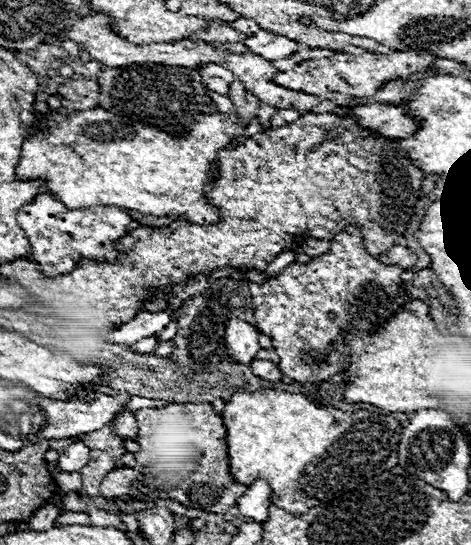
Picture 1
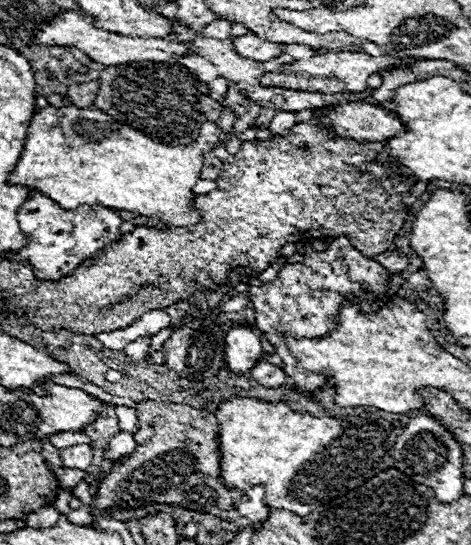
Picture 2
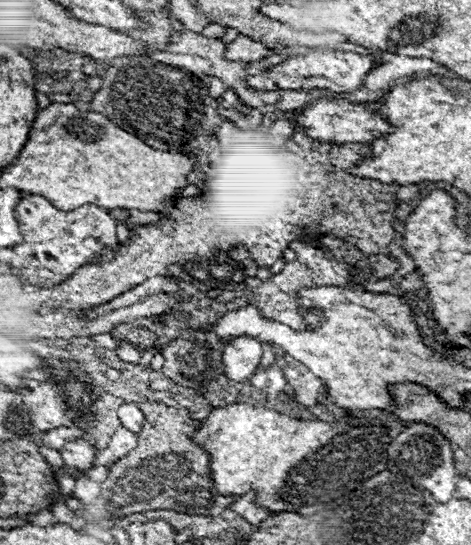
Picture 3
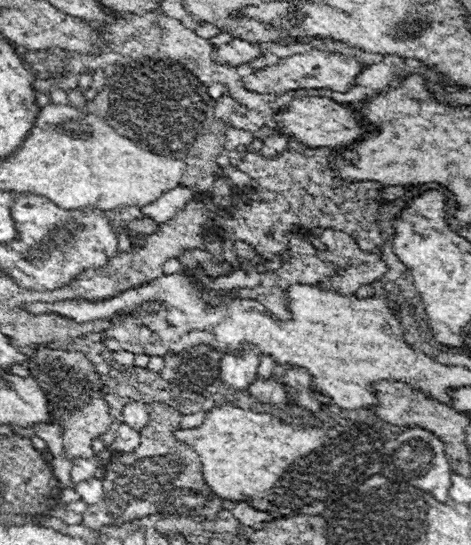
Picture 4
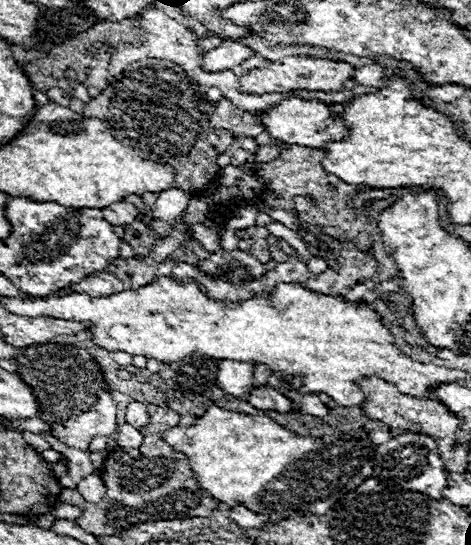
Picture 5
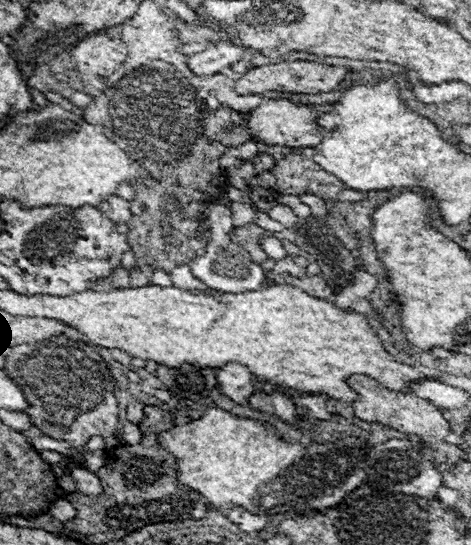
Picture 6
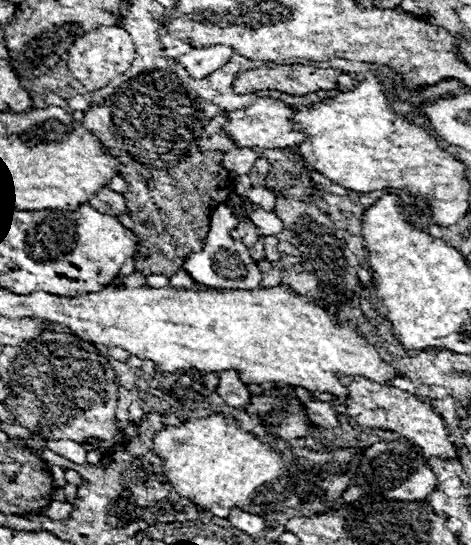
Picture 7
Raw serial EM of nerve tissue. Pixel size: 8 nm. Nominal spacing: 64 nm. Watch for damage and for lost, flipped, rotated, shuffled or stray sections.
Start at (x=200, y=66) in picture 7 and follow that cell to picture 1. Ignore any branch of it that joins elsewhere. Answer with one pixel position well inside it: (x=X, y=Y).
(x=270, y=46)

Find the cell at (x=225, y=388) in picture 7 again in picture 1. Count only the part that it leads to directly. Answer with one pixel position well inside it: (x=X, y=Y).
(x=243, y=340)

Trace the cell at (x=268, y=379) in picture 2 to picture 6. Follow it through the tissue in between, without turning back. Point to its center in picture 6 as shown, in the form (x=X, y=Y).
(x=274, y=403)

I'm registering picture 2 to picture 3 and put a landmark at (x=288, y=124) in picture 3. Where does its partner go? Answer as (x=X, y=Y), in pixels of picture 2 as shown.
(x=288, y=124)

